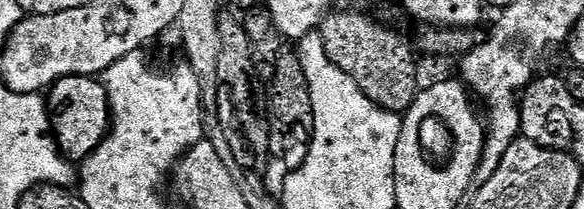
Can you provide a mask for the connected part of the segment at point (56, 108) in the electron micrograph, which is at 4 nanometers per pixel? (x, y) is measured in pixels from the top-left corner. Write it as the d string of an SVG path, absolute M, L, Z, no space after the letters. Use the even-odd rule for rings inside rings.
M70 75L56 80L46 99L59 151L72 163L82 163L103 143L111 128L111 105L107 99L106 85L95 76Z

